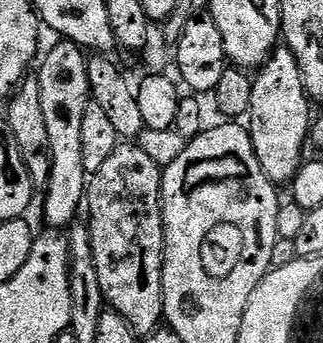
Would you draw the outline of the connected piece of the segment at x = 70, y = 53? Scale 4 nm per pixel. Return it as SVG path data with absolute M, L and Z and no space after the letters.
M55 41L55 46L41 59L42 67L36 71L40 84L40 105L44 107L44 124L48 128L48 144L52 156L52 172L44 187L46 203L42 214L51 231L62 232L75 225L78 209L83 209L88 185L84 168L84 155L80 144L80 128L84 125L84 112L92 105L88 78L88 58L75 42Z

